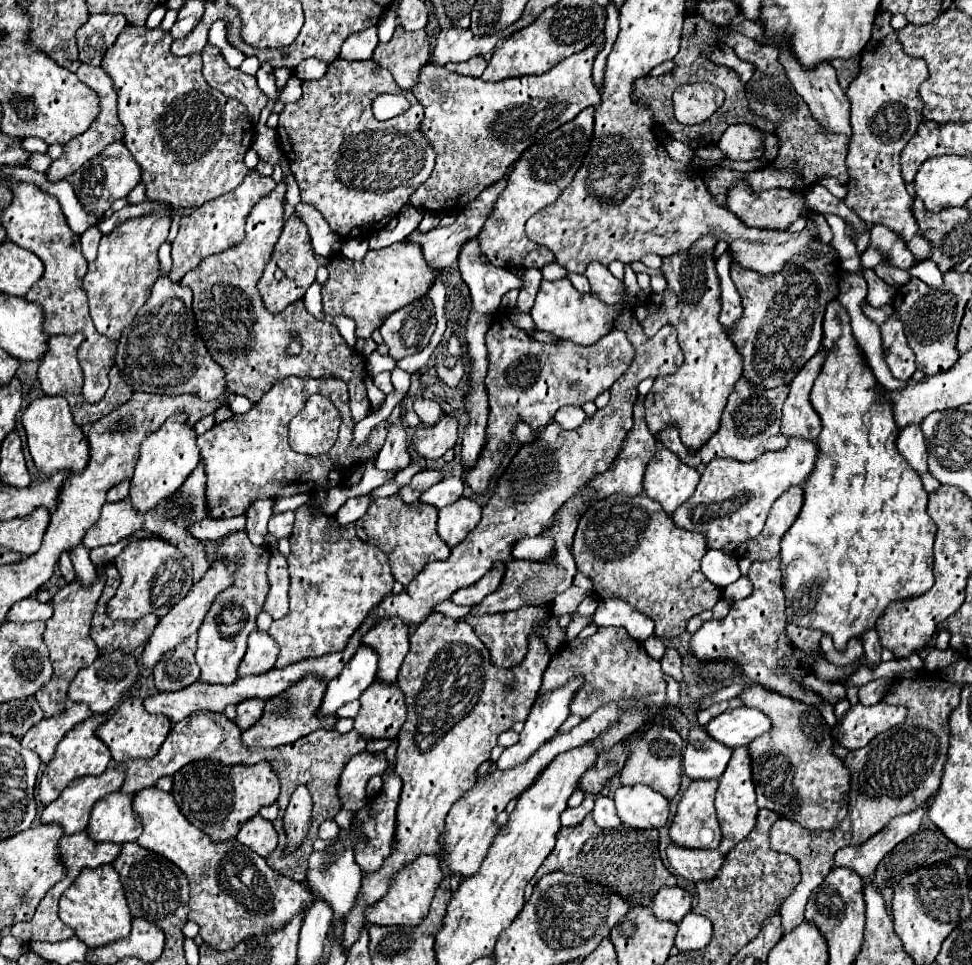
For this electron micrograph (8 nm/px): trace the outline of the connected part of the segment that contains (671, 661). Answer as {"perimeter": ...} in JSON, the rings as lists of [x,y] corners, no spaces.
{"perimeter":[[[667,649],[667,651],[665,651],[665,655],[663,655],[663,659],[661,659],[661,669],[663,669],[667,675],[675,677],[677,681],[683,679],[683,675],[681,675],[681,655],[679,655],[677,649]]]}

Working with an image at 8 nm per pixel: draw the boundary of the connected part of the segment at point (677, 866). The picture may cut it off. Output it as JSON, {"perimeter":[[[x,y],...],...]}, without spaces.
{"perimeter":[[[669,843],[667,847],[669,865],[687,881],[705,881],[713,879],[725,859],[723,853],[711,849],[689,849],[677,843]]]}

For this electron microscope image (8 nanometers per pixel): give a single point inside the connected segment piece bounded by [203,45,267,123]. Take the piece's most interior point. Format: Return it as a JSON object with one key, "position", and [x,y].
{"position":[231,82]}

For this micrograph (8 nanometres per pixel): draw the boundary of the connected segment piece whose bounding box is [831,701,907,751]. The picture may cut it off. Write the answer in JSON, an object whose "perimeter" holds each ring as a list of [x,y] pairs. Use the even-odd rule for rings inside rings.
{"perimeter":[[[879,701],[875,705],[853,705],[839,725],[833,727],[833,737],[839,745],[853,751],[859,747],[865,747],[875,735],[897,727],[907,717],[907,709],[903,705],[889,705],[885,701]]]}

